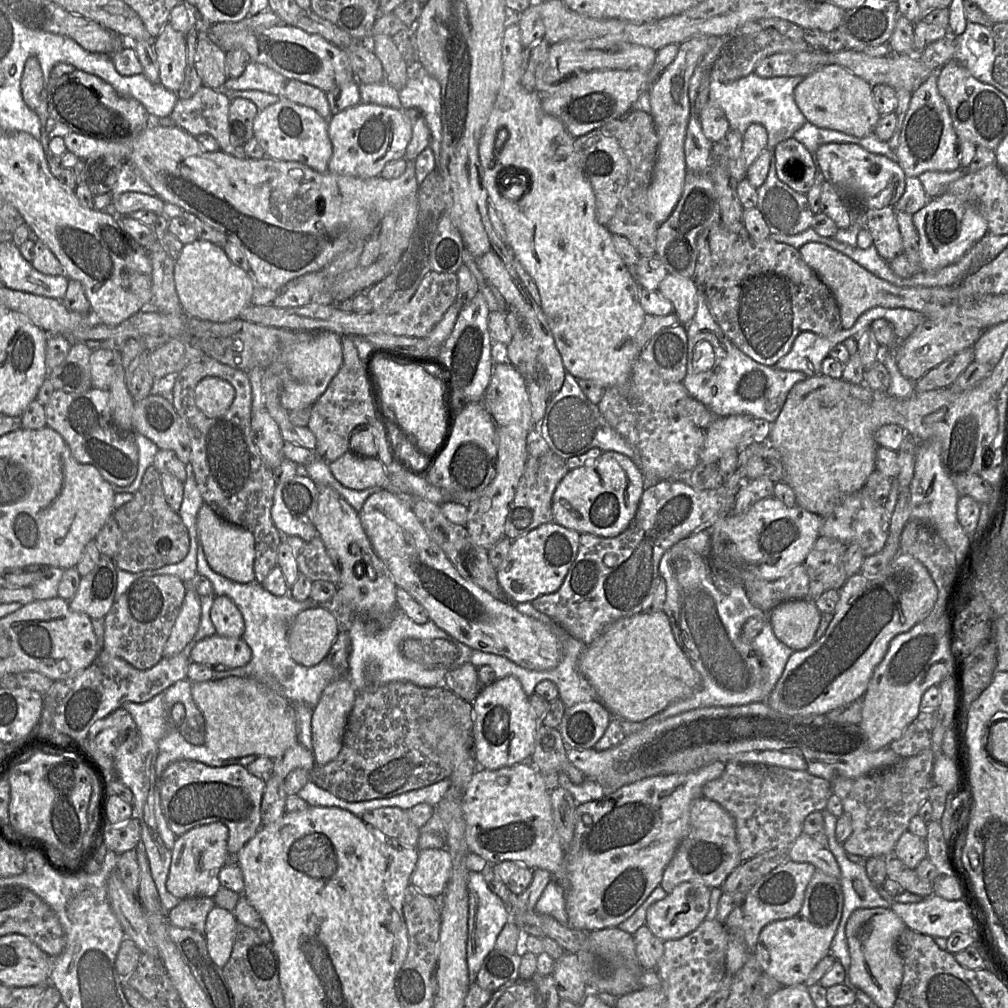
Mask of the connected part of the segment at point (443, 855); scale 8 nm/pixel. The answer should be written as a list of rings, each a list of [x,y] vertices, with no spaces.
[[[446,848],[420,850],[411,883],[428,897],[443,897],[451,870],[452,860]]]

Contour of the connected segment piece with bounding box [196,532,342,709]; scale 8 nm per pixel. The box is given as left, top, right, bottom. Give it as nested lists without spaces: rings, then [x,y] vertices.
[[[196,532],[196,546],[197,546],[197,573],[208,578],[213,586],[214,594],[217,596],[227,596],[229,597],[238,607],[242,613],[244,619],[245,630],[242,638],[248,644],[252,651],[252,657],[249,663],[245,666],[228,669],[224,671],[215,671],[213,672],[212,680],[219,680],[228,677],[241,677],[241,678],[251,678],[255,679],[276,693],[285,697],[288,701],[293,704],[305,704],[310,708],[314,708],[323,692],[323,690],[333,681],[342,677],[342,670],[335,668],[331,665],[327,659],[323,659],[319,664],[313,667],[305,667],[296,663],[290,655],[287,633],[290,625],[296,616],[303,610],[307,609],[310,606],[316,606],[324,604],[324,602],[316,602],[311,598],[308,598],[305,601],[295,600],[290,593],[278,597],[270,592],[268,592],[259,582],[256,580],[250,583],[238,583],[232,581],[211,569],[209,566],[202,544],[197,538]]]

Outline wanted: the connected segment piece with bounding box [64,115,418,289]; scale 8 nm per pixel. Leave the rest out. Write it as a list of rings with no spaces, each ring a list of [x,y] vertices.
[[[149,115],[149,125],[133,142],[108,143],[71,132],[64,137],[64,143],[68,152],[82,160],[111,155],[120,161],[131,162],[157,197],[195,215],[235,243],[248,261],[249,273],[256,286],[281,289],[297,278],[321,271],[351,245],[357,241],[367,241],[375,235],[383,218],[400,201],[417,196],[414,161],[407,161],[404,173],[390,180],[382,176],[361,178],[330,171],[320,173],[298,162],[269,157],[260,160],[237,159],[221,150],[208,152],[183,129],[177,126],[162,127],[154,119],[159,118]]]

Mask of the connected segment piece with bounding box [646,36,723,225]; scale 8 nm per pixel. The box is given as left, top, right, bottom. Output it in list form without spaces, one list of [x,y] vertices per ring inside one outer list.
[[[694,36],[681,43],[678,54],[673,62],[654,81],[650,89],[646,91],[649,93],[651,105],[650,115],[653,117],[655,122],[659,138],[658,154],[648,193],[649,212],[658,225],[662,225],[670,217],[683,192],[685,177],[688,171],[685,163],[684,141],[688,122],[691,116],[691,107],[688,95],[689,82],[697,66],[701,63],[712,46],[715,45],[716,39],[723,38],[716,36]]]

